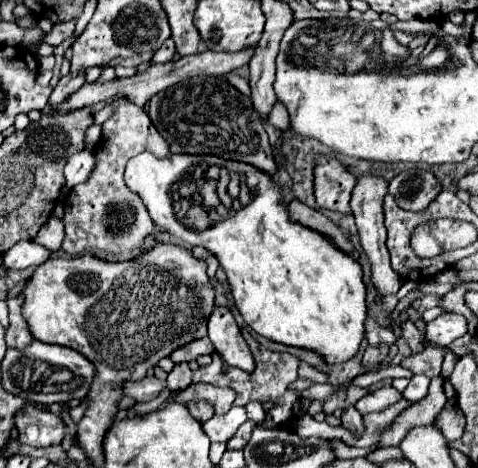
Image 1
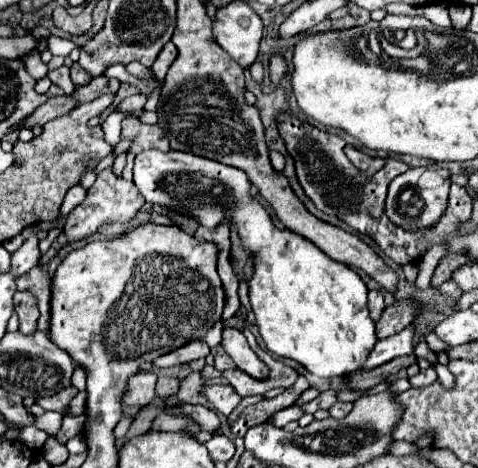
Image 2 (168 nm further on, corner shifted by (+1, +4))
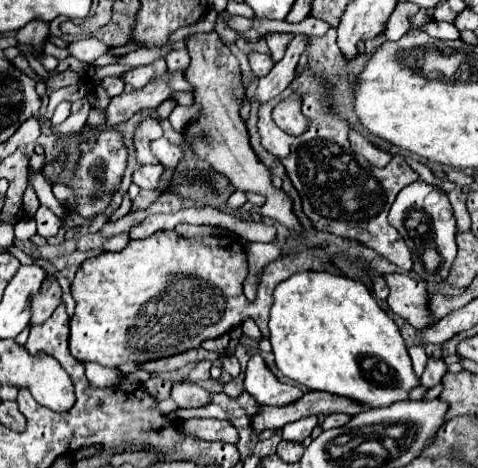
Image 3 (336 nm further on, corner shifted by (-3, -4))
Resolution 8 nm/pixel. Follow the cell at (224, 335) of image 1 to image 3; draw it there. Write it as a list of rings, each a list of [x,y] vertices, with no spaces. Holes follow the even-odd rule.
[[[259,354],[251,356],[247,364],[245,390],[257,400],[259,406],[275,406],[275,408],[293,404],[307,392],[299,386],[279,382]]]

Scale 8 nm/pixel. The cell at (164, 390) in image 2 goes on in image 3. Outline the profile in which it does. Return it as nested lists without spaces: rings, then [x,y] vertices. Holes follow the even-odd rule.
[[[175,382],[171,390],[171,398],[181,406],[181,408],[199,408],[207,406],[211,400],[211,394],[201,388],[199,384],[193,382]]]

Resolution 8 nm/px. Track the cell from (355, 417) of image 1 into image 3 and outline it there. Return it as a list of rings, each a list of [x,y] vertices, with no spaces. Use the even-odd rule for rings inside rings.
[[[331,414],[331,416],[327,416],[327,418],[321,422],[321,428],[323,428],[323,430],[331,430],[331,428],[337,428],[337,426],[343,426],[343,424],[349,422],[349,418],[351,418],[351,416],[347,416],[347,414]]]

